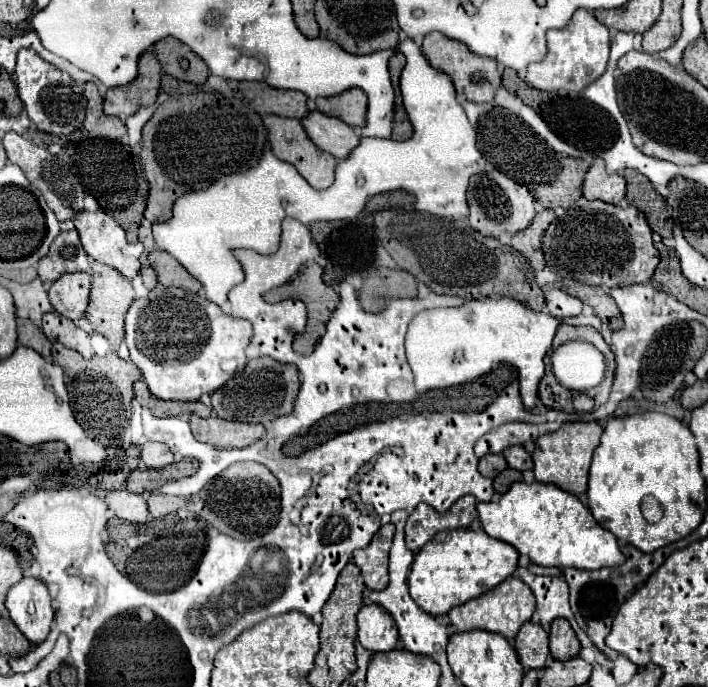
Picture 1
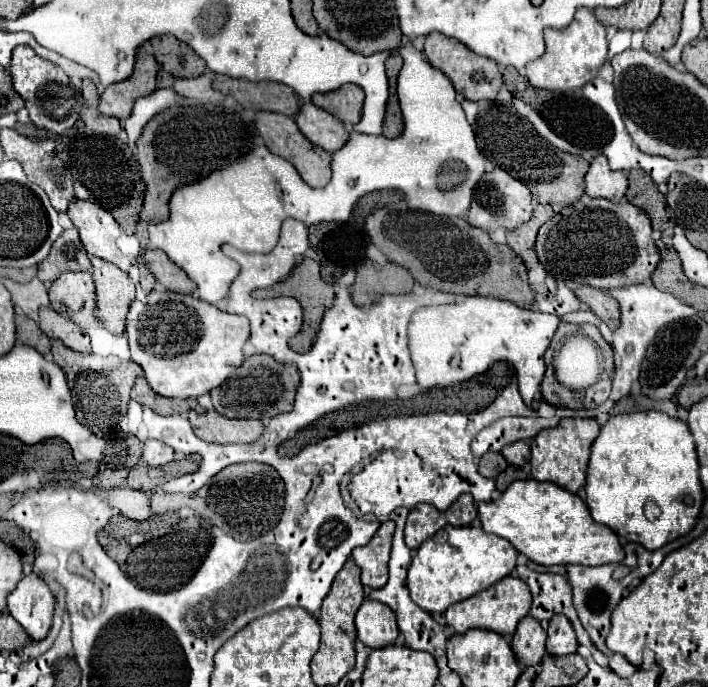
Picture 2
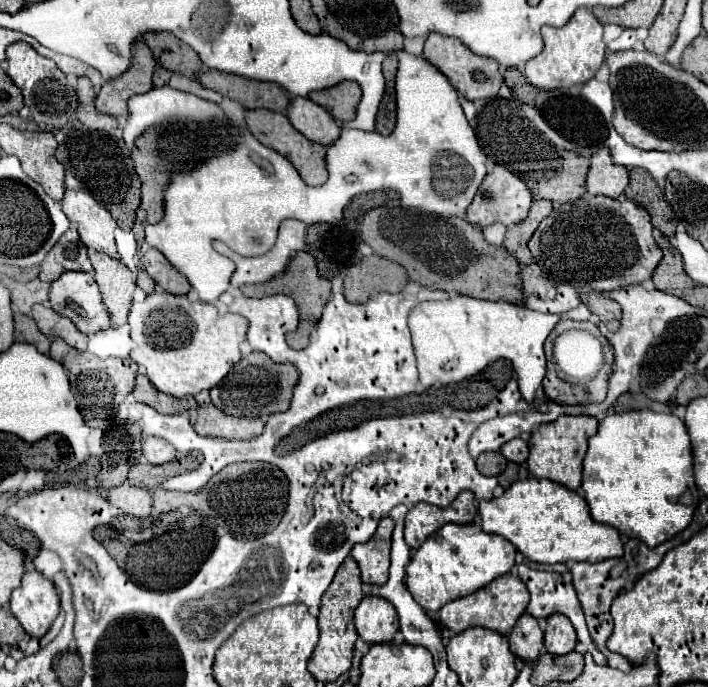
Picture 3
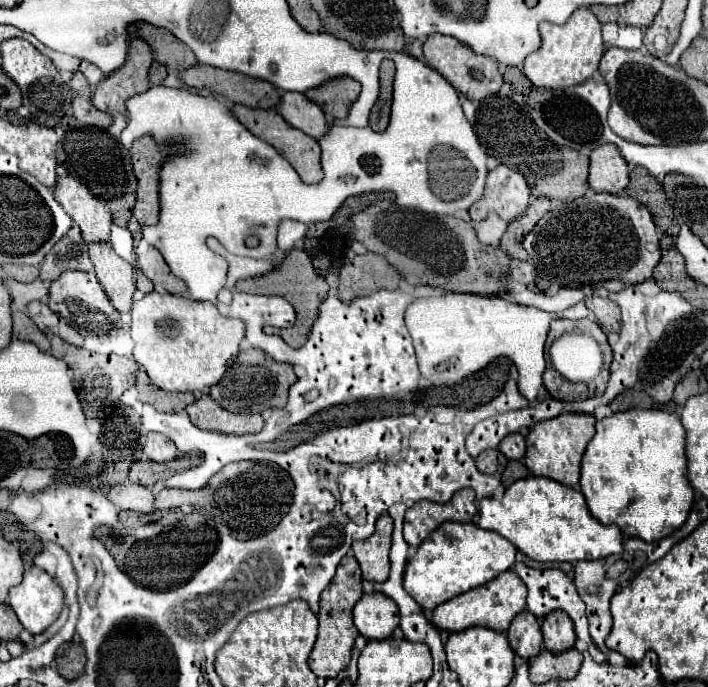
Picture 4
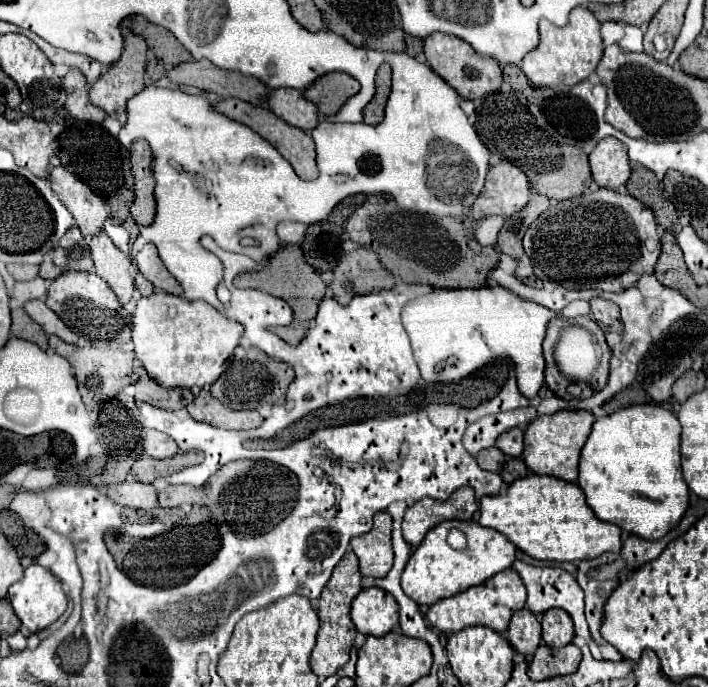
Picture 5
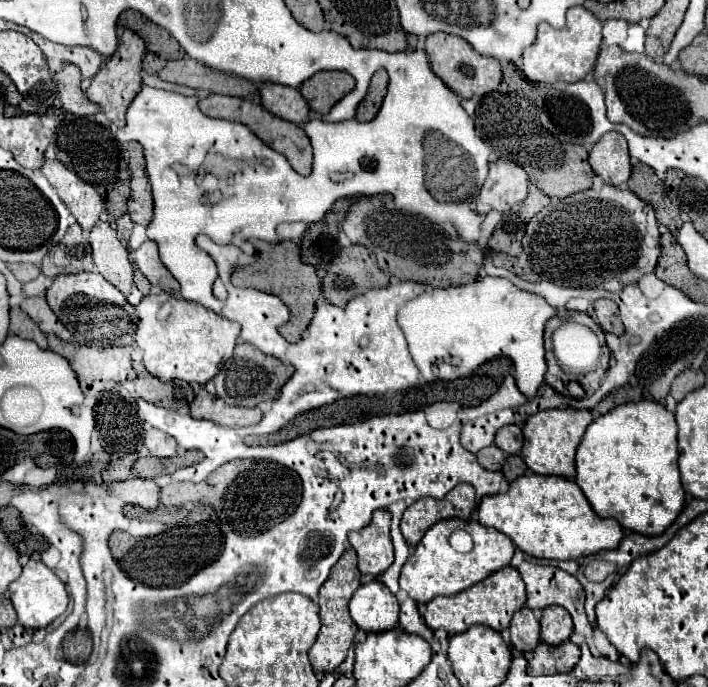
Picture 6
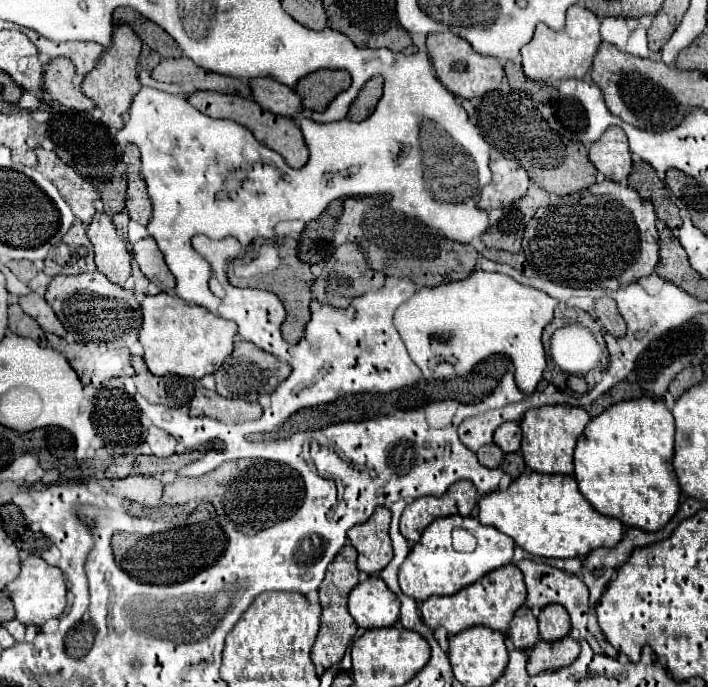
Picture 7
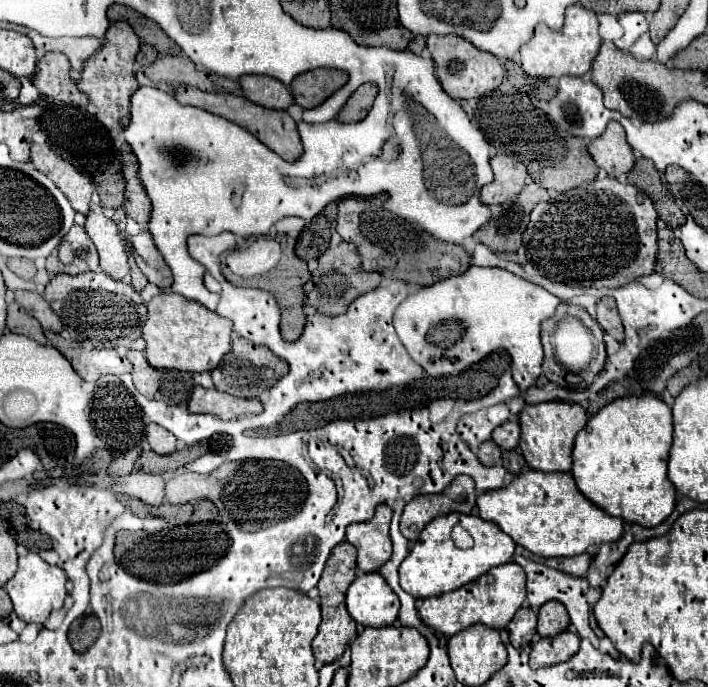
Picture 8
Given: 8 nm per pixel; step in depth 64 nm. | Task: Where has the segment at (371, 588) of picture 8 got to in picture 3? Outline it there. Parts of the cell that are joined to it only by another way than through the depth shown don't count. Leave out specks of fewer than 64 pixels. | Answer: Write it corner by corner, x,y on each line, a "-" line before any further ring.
366,596
354,612
354,624
362,640
368,644
384,644
394,640
398,632
398,614
388,600

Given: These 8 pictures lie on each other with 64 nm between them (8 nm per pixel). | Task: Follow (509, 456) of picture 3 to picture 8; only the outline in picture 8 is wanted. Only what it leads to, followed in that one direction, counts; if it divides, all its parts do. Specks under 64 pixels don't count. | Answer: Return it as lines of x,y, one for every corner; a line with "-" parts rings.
504,422
492,432
492,440
502,448
502,450
514,450
520,440
520,426
518,422

